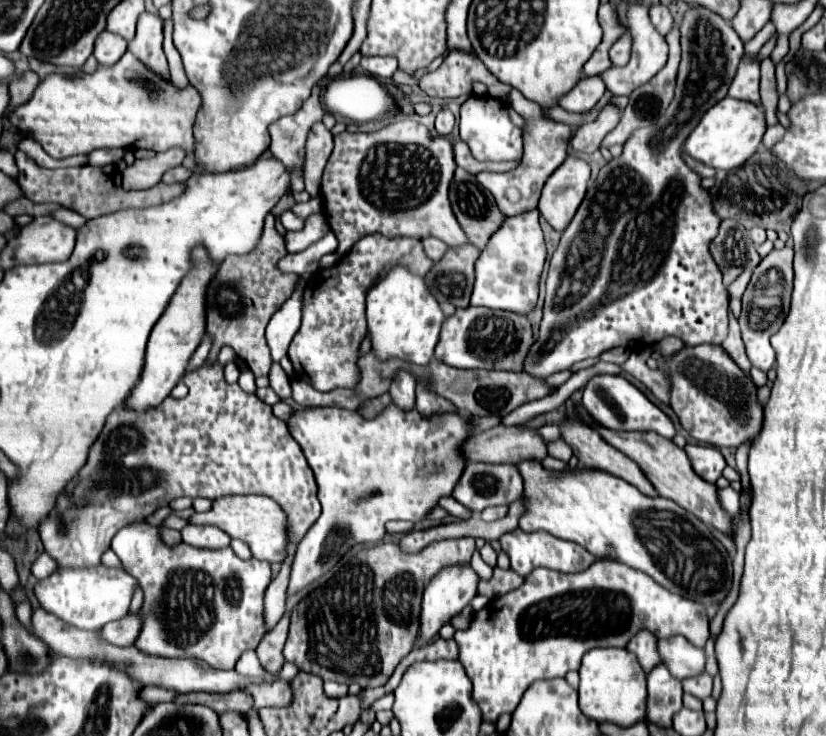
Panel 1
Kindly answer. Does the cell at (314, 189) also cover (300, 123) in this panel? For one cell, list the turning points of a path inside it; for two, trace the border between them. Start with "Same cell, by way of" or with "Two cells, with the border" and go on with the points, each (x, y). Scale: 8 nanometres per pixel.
Two cells, with the border (305, 190), (303, 168), (305, 163), (306, 139), (308, 138), (308, 133), (310, 132), (312, 125), (322, 120)

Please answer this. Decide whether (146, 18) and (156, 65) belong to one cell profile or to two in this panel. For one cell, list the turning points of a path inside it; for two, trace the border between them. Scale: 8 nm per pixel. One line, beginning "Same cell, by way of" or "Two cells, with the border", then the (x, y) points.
Same cell, by way of (154, 58)

